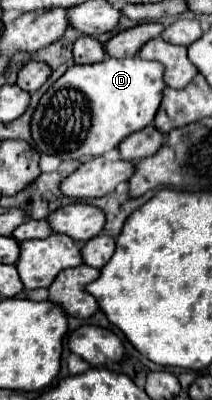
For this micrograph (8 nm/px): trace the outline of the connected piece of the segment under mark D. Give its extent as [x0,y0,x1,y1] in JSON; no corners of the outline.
[31,57,163,161]

